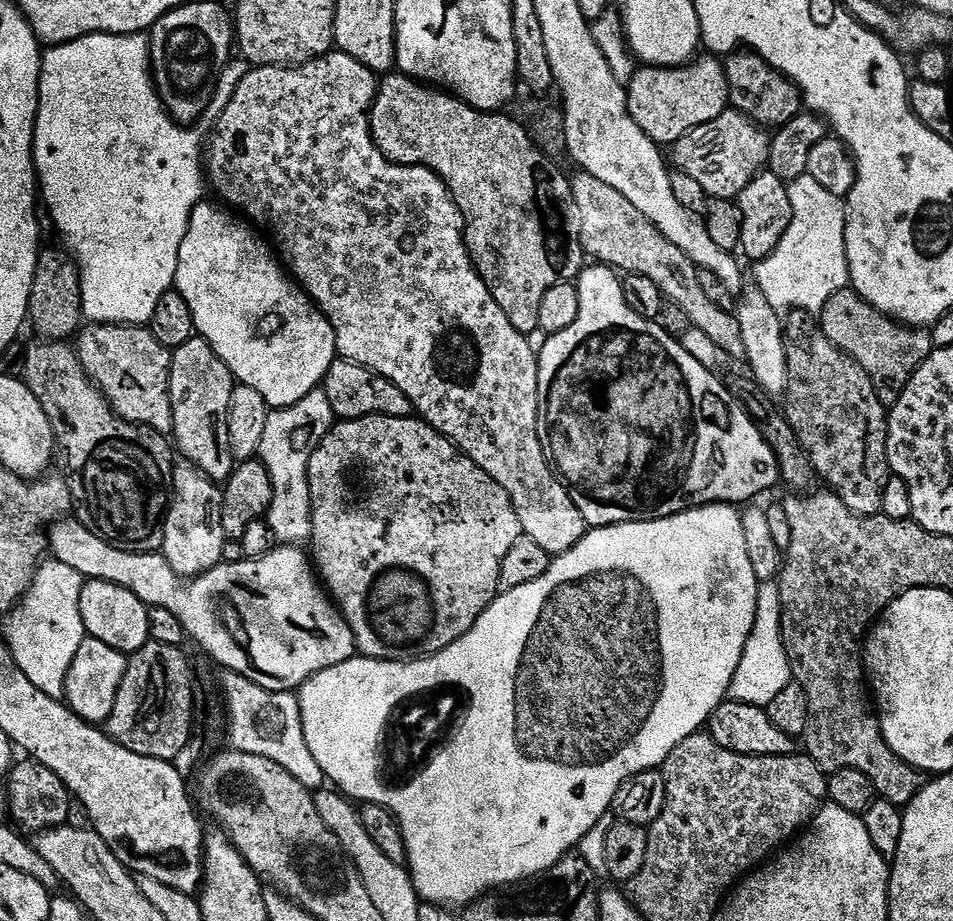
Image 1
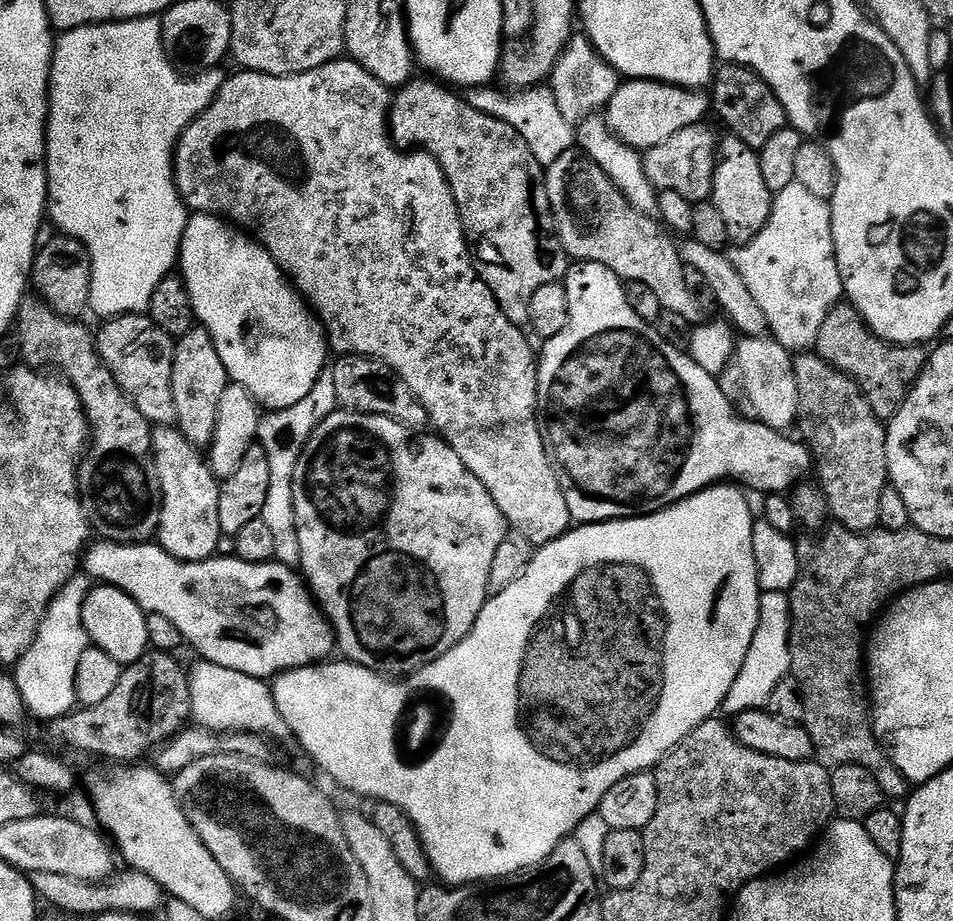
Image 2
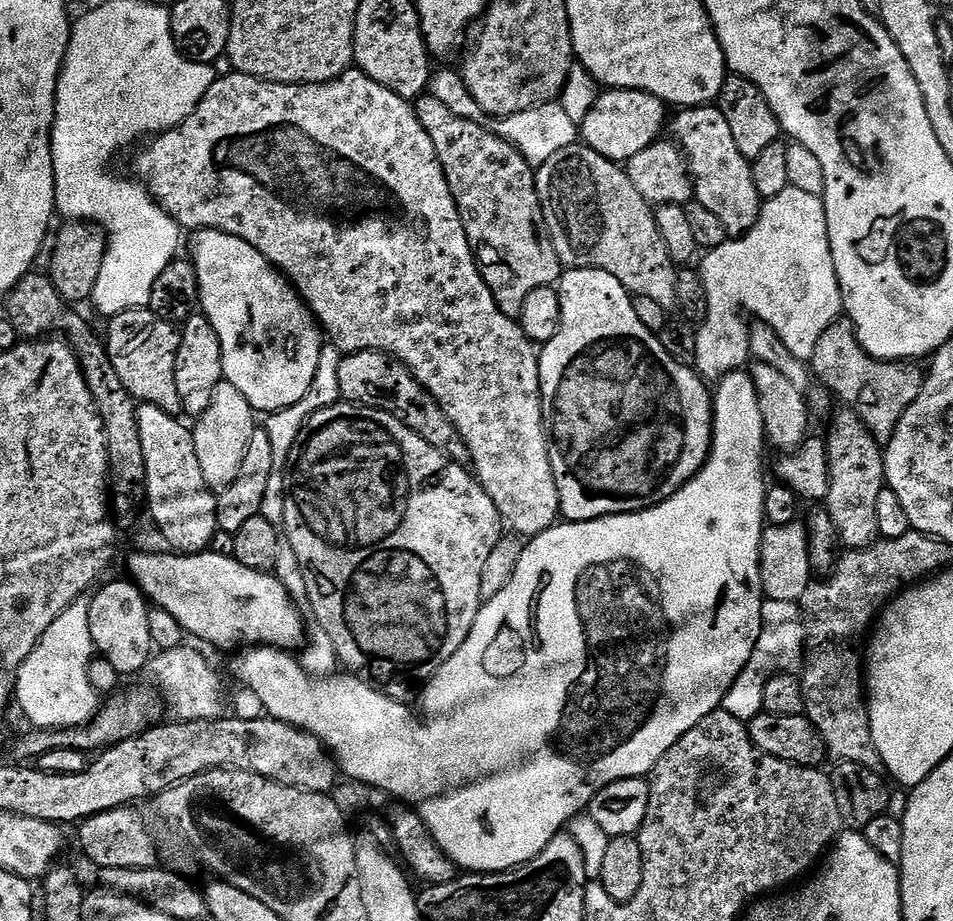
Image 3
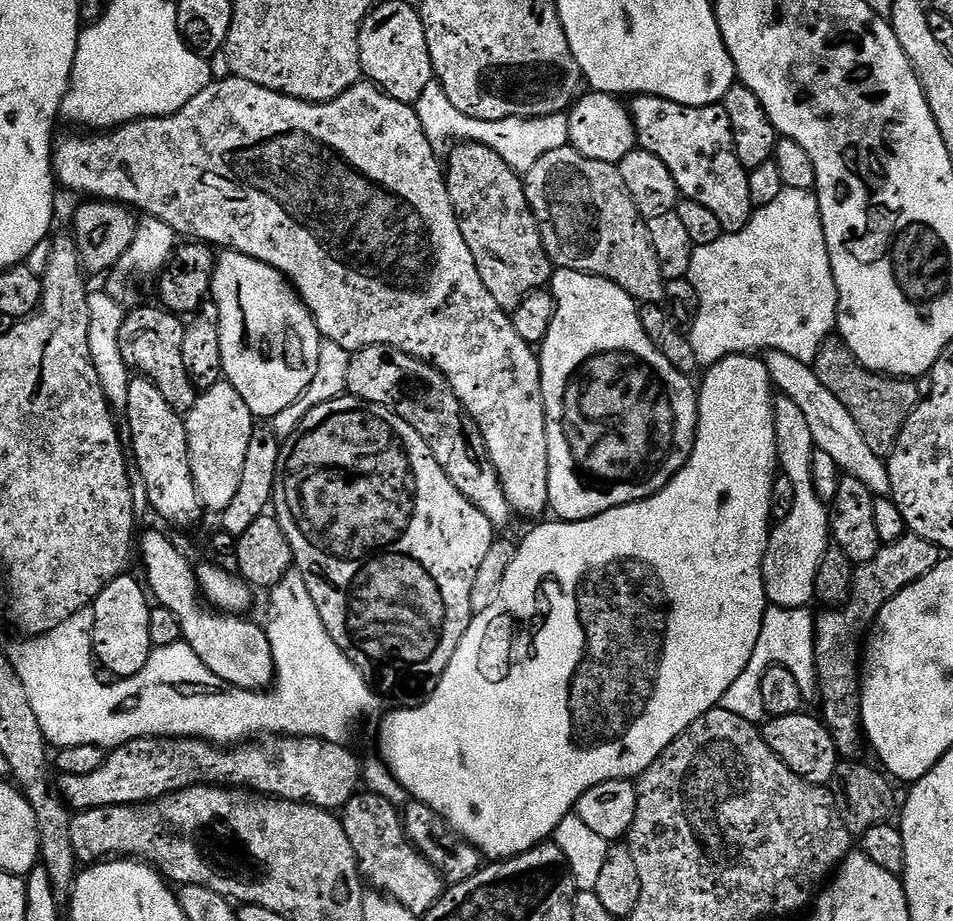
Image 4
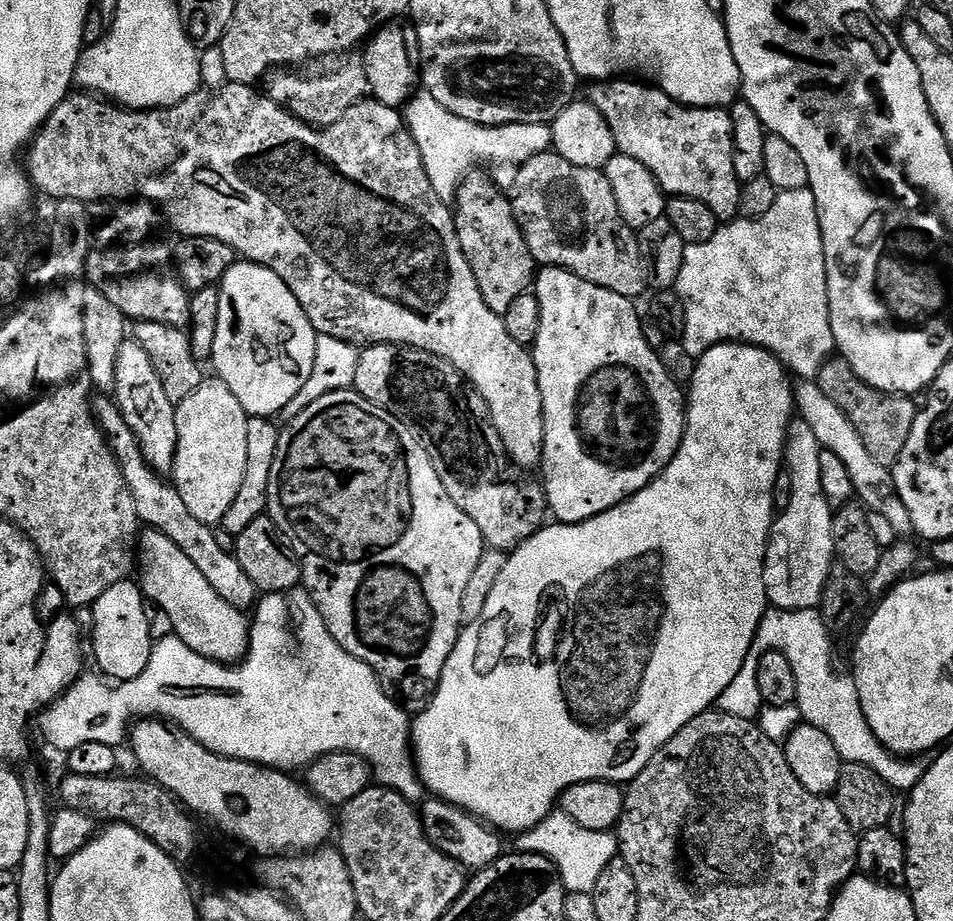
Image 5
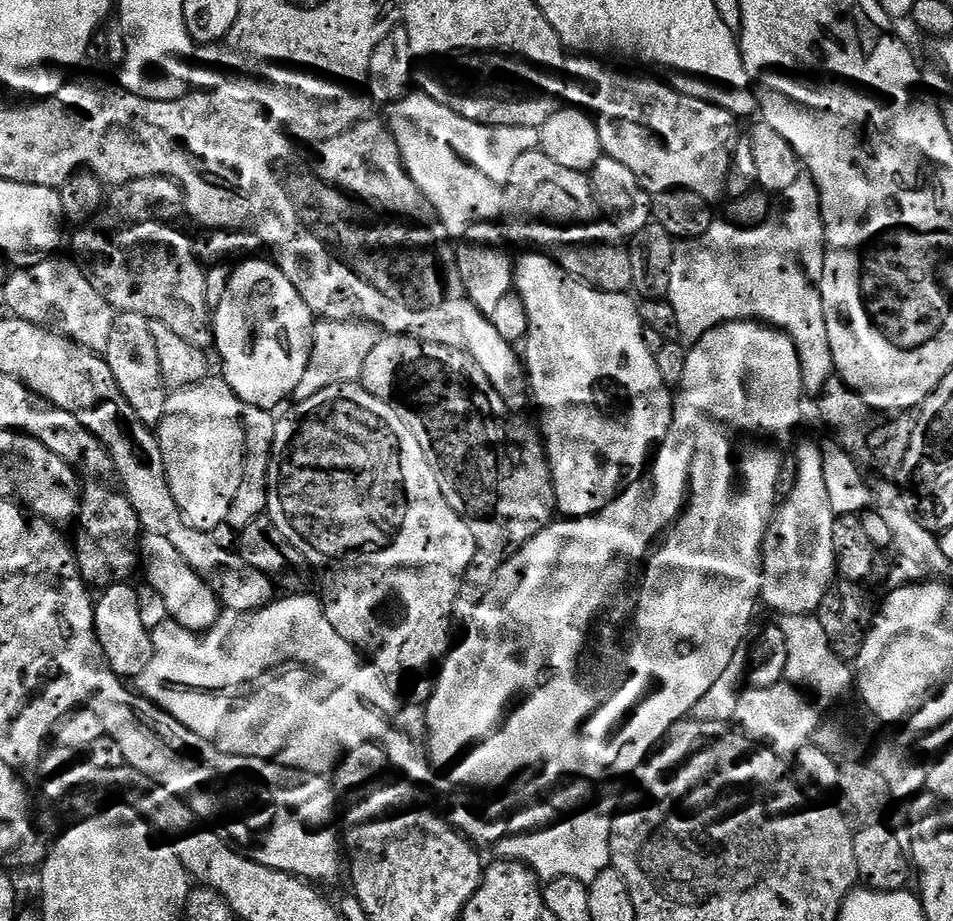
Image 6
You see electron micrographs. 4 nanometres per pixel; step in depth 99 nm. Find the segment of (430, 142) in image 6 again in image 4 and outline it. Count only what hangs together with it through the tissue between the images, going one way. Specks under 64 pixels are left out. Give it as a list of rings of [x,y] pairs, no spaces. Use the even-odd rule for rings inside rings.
[[[433,82],[422,90],[422,98],[414,105],[418,118],[422,122],[422,130],[426,130],[426,138],[437,146],[443,146],[447,140],[451,142],[471,142],[490,146],[498,154],[502,154],[505,162],[515,172],[526,174],[538,162],[538,158],[550,154],[550,150],[562,150],[569,147],[570,126],[565,113],[535,116],[534,118],[506,118],[505,120],[479,120],[462,114],[457,110],[450,98],[446,98],[446,90],[441,84]]]

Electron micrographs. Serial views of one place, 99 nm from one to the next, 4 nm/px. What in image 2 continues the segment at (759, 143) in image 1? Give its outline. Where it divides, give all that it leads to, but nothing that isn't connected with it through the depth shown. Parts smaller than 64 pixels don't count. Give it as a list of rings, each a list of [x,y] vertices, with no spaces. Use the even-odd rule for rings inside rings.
[[[701,122],[678,130],[678,134],[666,138],[666,142],[662,142],[662,146],[654,146],[643,153],[646,178],[650,178],[652,185],[660,192],[682,194],[682,198],[692,201],[693,205],[705,203],[711,197],[718,159],[718,135],[716,136],[715,130],[707,128],[706,125],[707,123]]]

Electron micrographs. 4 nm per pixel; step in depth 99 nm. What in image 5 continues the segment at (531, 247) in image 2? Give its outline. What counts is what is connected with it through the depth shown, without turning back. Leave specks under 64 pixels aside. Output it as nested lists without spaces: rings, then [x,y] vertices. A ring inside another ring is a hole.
[[[477,170],[469,172],[460,183],[454,201],[454,215],[458,242],[462,246],[462,254],[466,254],[466,262],[470,262],[470,270],[474,270],[474,278],[478,278],[478,290],[482,290],[482,298],[486,298],[486,306],[490,306],[494,314],[504,316],[514,298],[533,287],[538,271],[536,259],[530,254],[530,246],[526,246],[526,238],[514,218],[512,201],[487,171]]]

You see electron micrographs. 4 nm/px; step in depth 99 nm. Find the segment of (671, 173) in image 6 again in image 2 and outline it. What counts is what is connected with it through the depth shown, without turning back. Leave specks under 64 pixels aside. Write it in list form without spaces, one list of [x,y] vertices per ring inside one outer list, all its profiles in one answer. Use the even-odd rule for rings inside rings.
[[[728,134],[719,141],[716,173],[712,183],[710,202],[722,214],[726,222],[728,243],[732,246],[749,244],[762,234],[766,222],[770,222],[774,194],[762,179],[760,153],[746,146],[737,136]]]

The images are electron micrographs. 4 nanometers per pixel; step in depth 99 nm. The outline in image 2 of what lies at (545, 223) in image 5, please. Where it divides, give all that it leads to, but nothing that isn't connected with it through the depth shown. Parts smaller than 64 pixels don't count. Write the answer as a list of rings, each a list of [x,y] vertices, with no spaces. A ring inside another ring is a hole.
[[[579,147],[571,148],[569,152],[562,154],[562,158],[558,158],[558,162],[547,165],[544,185],[550,198],[556,233],[568,257],[576,262],[598,262],[598,266],[606,266],[625,282],[642,282],[650,286],[661,309],[677,313],[693,326],[705,319],[705,309],[701,308],[698,298],[694,298],[690,286],[686,286],[684,281],[686,265],[681,249],[672,241],[675,239],[649,213],[639,212],[604,173],[602,166],[598,166],[584,151]]]

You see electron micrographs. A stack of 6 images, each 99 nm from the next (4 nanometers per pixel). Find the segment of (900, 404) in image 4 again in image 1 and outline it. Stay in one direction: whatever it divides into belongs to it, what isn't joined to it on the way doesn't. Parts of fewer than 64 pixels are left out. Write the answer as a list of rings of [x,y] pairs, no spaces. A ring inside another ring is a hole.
[[[851,287],[838,290],[826,302],[826,306],[818,314],[818,323],[822,334],[838,348],[845,352],[870,378],[874,386],[874,394],[885,406],[898,402],[902,390],[910,382],[910,378],[926,362],[932,353],[932,334],[927,327],[901,324],[899,320],[880,312],[870,302],[863,300]]]

